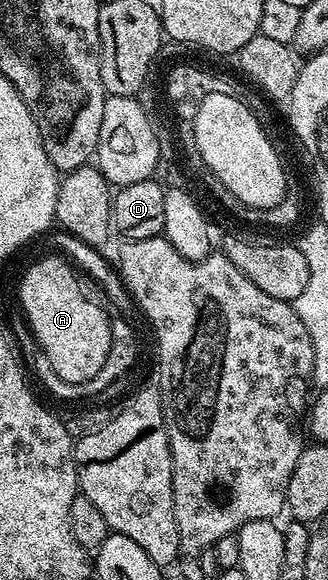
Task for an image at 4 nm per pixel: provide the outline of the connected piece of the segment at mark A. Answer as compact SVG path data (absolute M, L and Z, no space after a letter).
M45 255L42 261L35 262L21 277L21 309L33 328L40 352L47 363L51 363L55 375L67 383L87 383L87 379L95 379L103 363L107 363L107 351L111 351L111 317L96 301L84 297L82 282L77 281L73 271L74 266L61 255Z

